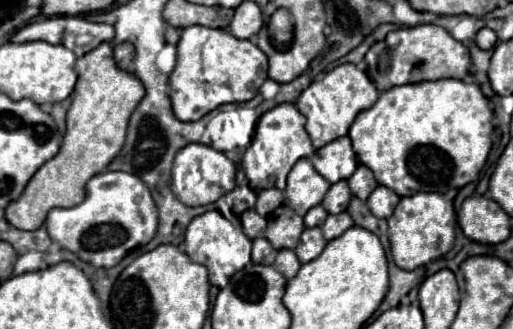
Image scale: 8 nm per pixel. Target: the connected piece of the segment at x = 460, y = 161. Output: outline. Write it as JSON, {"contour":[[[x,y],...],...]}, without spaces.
{"contour":[[[455,78],[417,82],[381,92],[379,100],[355,118],[353,126],[349,128],[349,138],[353,142],[359,162],[371,168],[381,186],[395,190],[399,196],[411,196],[415,192],[443,194],[453,188],[459,190],[465,184],[477,180],[491,150],[491,118],[493,110],[489,98],[481,92],[477,84],[467,84]]]}

